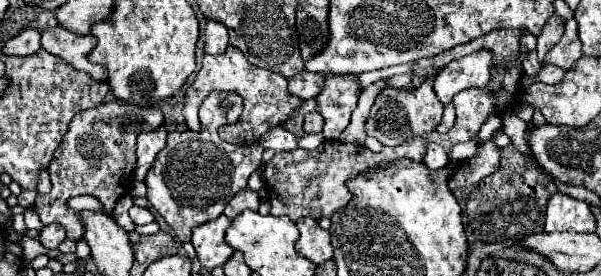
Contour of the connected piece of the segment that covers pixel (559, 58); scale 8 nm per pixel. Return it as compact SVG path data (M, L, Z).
M571 18L565 22L565 34L563 34L561 42L557 42L547 52L545 64L555 64L563 70L569 70L581 56L583 56L583 52L581 52L581 42L577 36L577 22Z

